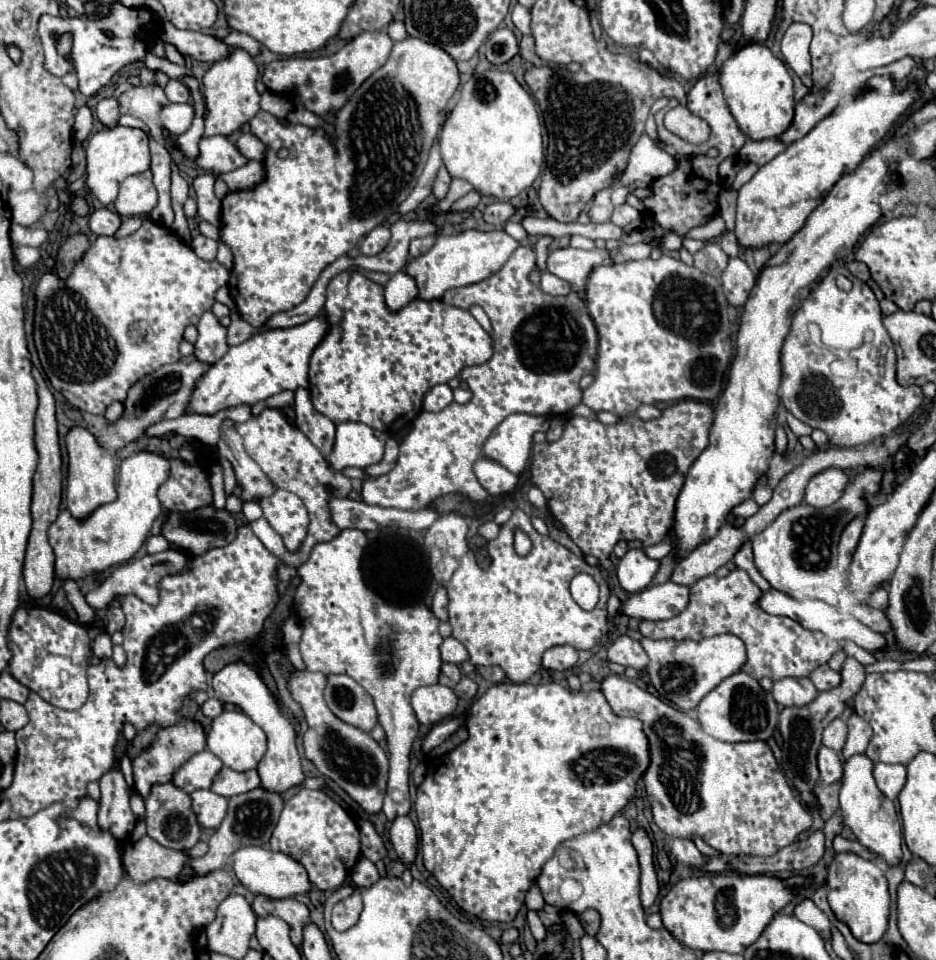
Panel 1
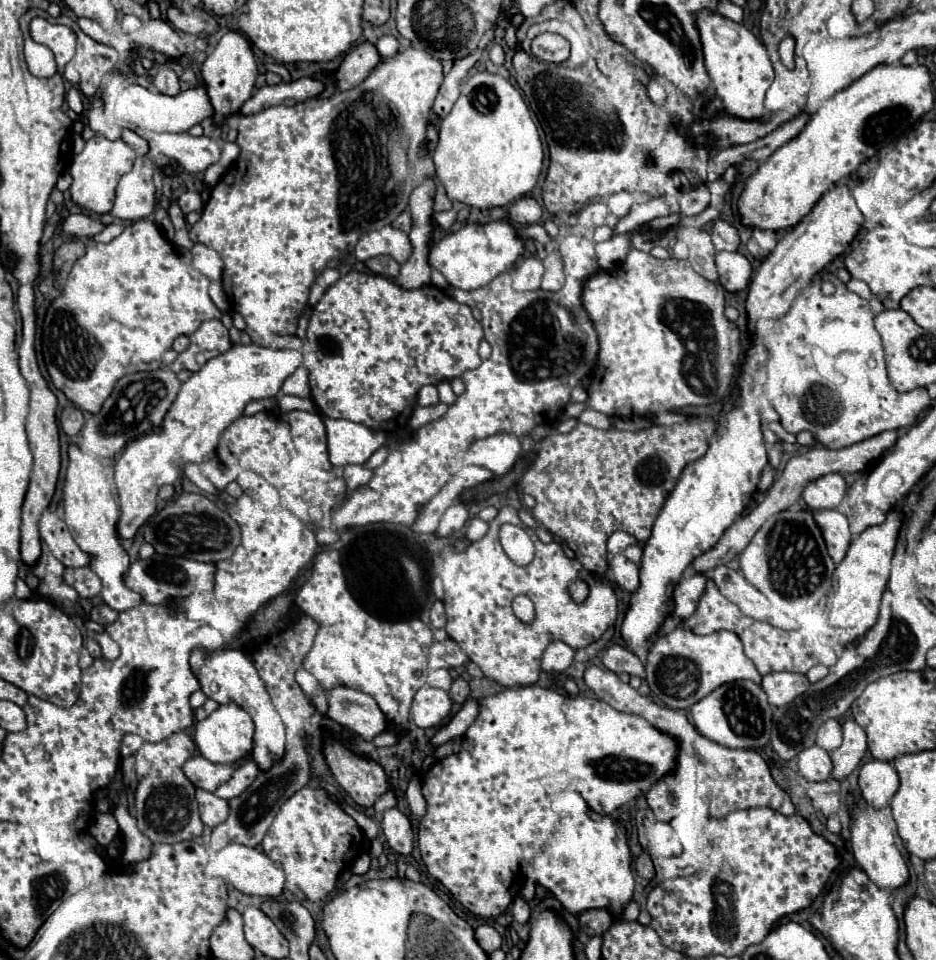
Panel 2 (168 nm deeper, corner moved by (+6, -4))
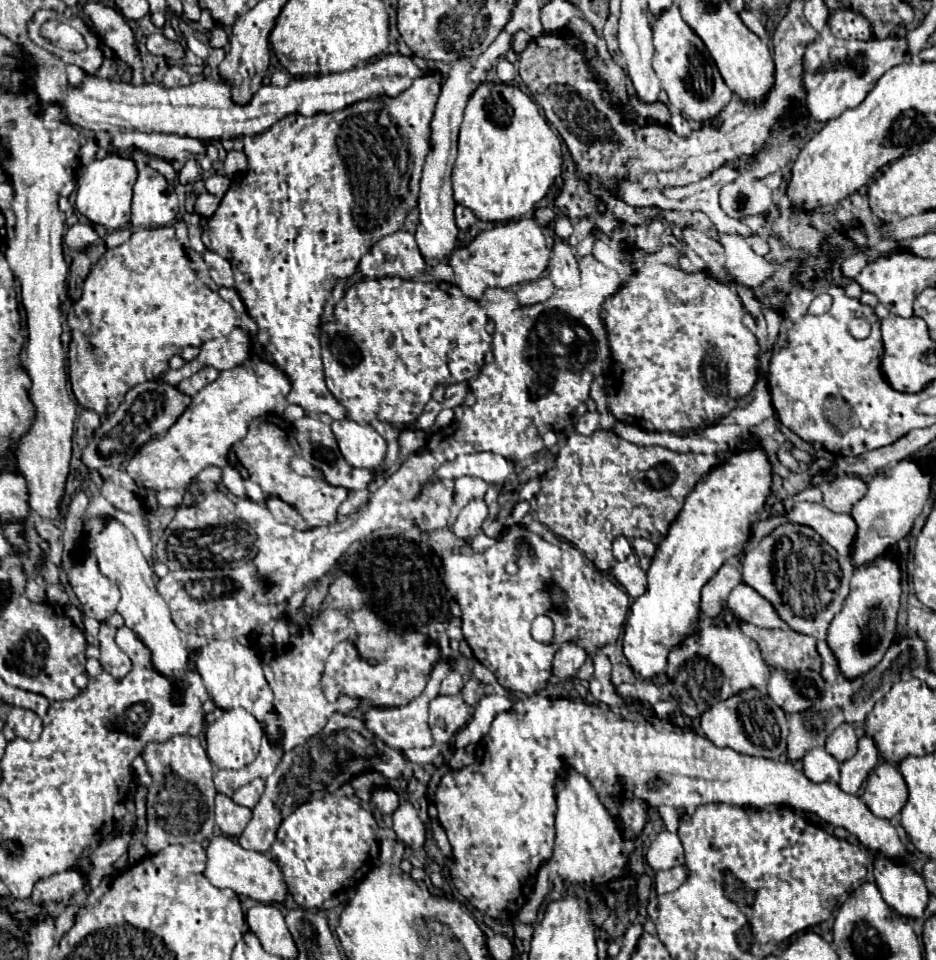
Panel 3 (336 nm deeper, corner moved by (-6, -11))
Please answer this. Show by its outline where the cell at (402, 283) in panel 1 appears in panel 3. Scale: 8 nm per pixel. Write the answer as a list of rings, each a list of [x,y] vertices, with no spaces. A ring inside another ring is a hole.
[[[458,60],[452,64],[448,78],[442,82],[440,96],[436,100],[434,108],[434,118],[432,118],[432,128],[430,128],[430,142],[428,142],[428,154],[424,160],[424,168],[420,172],[420,192],[418,192],[418,218],[420,226],[414,232],[416,244],[426,258],[428,264],[436,264],[450,256],[450,252],[456,246],[456,236],[458,236],[458,226],[454,222],[454,196],[452,196],[452,186],[450,186],[450,174],[454,168],[456,160],[456,136],[460,130],[460,124],[464,120],[464,108],[470,96],[470,82],[468,82],[468,60]]]

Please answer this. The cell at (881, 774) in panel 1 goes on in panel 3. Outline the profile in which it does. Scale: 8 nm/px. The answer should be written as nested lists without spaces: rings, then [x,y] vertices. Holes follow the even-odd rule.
[[[882,762],[868,774],[863,793],[858,798],[870,808],[872,814],[892,818],[908,802],[908,784],[896,766]]]

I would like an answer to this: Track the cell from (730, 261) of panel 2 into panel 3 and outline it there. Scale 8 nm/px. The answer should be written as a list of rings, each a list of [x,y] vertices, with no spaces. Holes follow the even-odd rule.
[[[718,236],[724,248],[724,268],[736,284],[758,288],[774,274],[772,262],[754,254],[742,236]]]

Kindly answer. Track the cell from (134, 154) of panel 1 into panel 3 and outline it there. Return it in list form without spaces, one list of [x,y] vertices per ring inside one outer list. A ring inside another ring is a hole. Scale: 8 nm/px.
[[[106,154],[100,160],[81,165],[76,177],[76,210],[92,224],[102,224],[108,230],[126,228],[130,220],[130,198],[136,178],[138,174],[132,160],[118,154]]]

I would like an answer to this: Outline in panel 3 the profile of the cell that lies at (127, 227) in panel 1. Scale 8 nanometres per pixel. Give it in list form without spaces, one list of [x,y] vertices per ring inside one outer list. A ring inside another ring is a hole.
[[[126,228],[112,230],[112,232],[106,236],[106,246],[108,246],[108,248],[116,248],[116,246],[124,244],[128,238],[130,238],[130,230],[126,230]]]

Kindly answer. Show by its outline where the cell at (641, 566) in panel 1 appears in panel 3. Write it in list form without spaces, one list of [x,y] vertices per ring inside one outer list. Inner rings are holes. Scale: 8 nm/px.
[[[630,554],[626,560],[618,562],[614,566],[616,580],[622,584],[622,588],[628,592],[630,598],[638,598],[646,592],[648,582],[646,582],[646,572],[638,566],[638,556]]]

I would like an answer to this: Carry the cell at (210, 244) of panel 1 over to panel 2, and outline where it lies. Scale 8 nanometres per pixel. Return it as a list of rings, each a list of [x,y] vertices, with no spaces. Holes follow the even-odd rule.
[[[196,243],[192,247],[192,265],[194,265],[194,269],[204,273],[212,281],[218,281],[222,277],[224,263],[222,263],[220,255],[202,243]]]

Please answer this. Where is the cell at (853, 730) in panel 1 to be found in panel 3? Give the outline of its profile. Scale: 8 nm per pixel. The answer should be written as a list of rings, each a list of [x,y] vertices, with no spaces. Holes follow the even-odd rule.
[[[860,736],[856,740],[856,752],[838,764],[840,768],[840,788],[848,794],[856,794],[858,788],[862,786],[864,776],[876,766],[876,746],[868,736]]]

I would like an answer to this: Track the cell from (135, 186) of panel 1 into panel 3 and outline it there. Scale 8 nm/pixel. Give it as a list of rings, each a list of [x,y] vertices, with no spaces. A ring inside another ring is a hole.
[[[148,166],[138,168],[138,180],[134,184],[130,224],[142,226],[164,226],[176,218],[178,202],[172,186]]]

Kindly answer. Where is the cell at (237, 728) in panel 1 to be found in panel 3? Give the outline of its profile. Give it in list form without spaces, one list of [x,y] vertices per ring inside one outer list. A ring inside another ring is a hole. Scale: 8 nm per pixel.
[[[232,708],[232,710],[224,710],[222,716],[218,716],[208,724],[206,752],[216,768],[242,768],[256,758],[262,738],[264,738],[264,732],[256,722],[256,718],[246,708]]]

